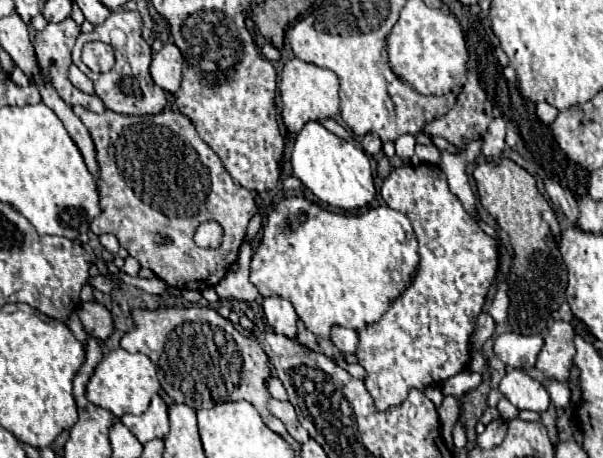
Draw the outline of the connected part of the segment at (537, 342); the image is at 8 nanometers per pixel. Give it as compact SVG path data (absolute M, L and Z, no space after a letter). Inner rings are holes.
M503 333L493 343L493 353L507 365L515 369L529 369L535 365L537 355L543 347L543 335L519 335Z

